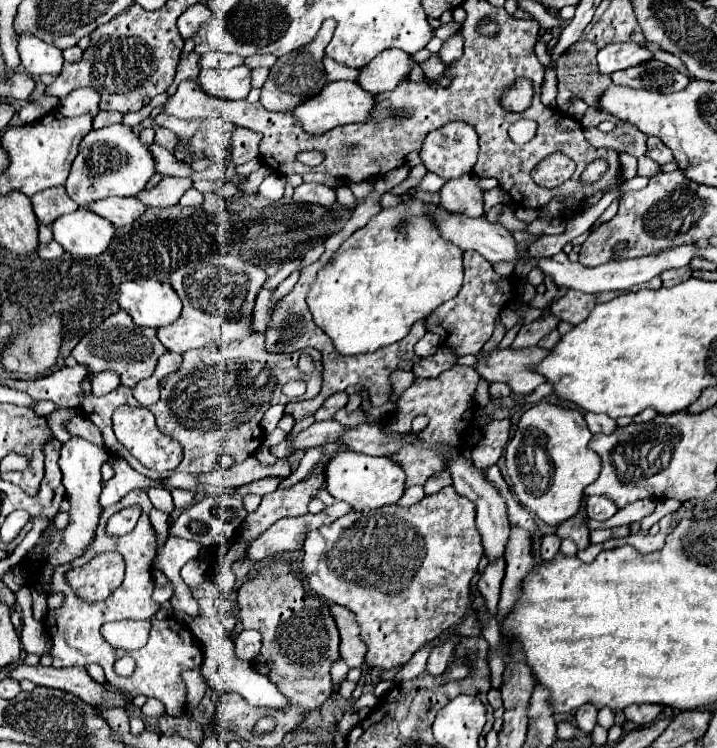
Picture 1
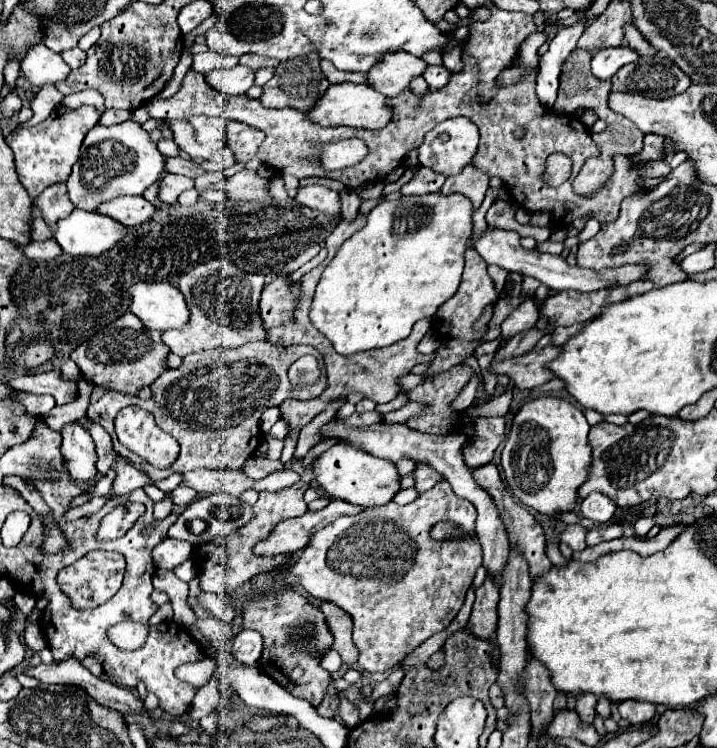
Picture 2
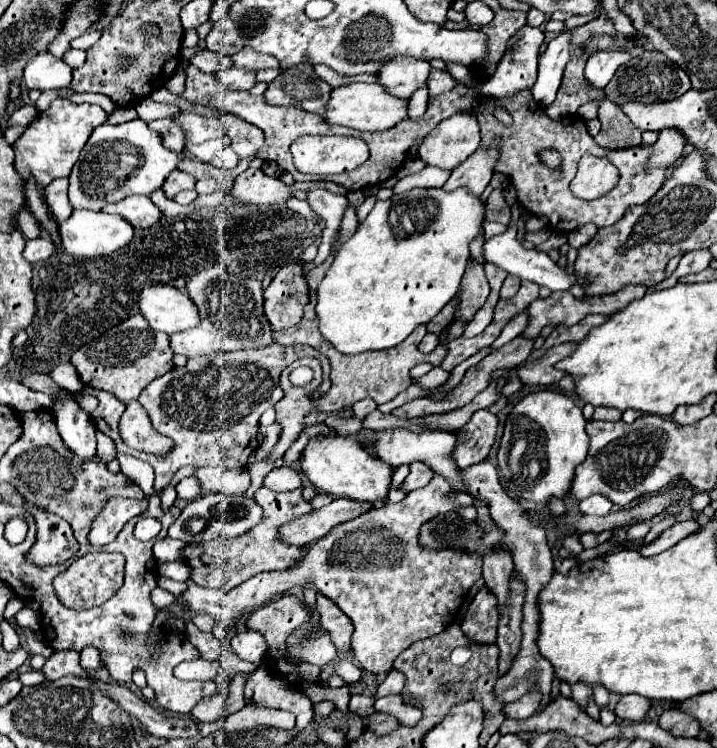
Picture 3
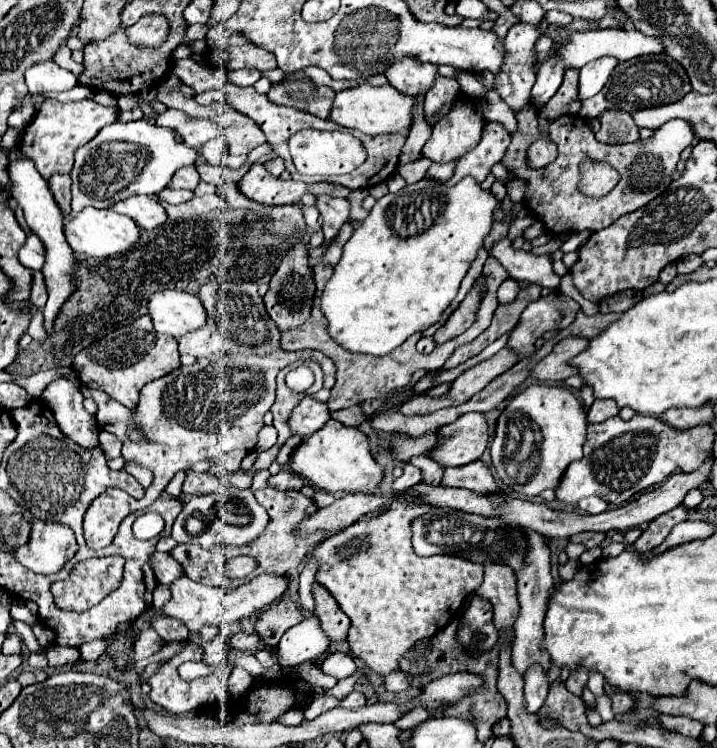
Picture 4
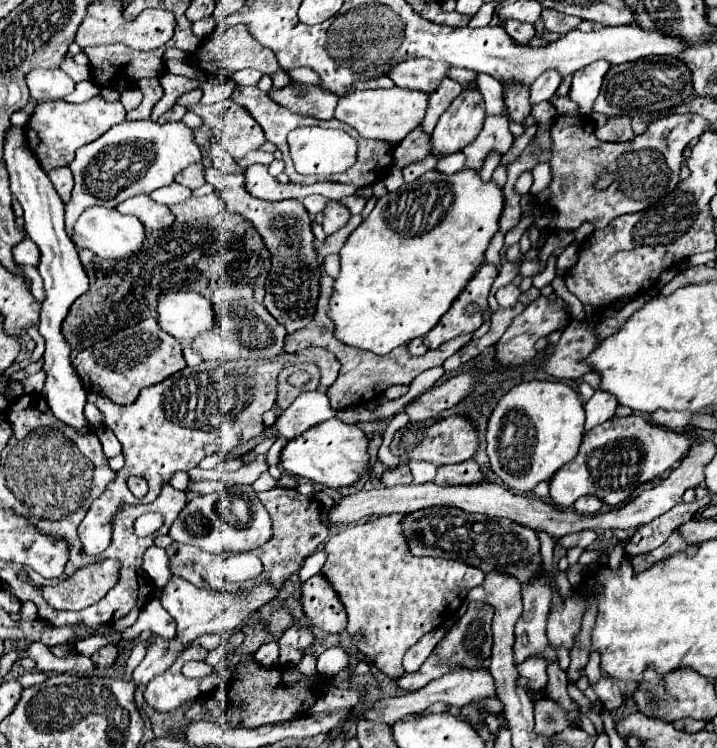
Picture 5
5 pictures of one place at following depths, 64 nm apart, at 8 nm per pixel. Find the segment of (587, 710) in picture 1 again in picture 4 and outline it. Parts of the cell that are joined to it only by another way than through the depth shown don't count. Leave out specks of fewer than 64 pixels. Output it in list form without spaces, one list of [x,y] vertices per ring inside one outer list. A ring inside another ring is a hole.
[[[574,668],[574,672],[570,672],[570,676],[568,676],[568,680],[566,680],[566,688],[572,692],[572,694],[576,694],[576,696],[580,696],[582,694],[582,688],[586,686],[586,682],[588,682],[588,672],[586,672],[586,668]]]

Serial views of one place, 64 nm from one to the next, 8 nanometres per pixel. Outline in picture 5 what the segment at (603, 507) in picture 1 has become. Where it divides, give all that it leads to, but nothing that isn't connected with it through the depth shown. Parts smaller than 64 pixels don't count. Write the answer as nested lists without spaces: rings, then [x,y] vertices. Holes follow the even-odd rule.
[[[582,496],[574,504],[576,512],[580,512],[580,514],[596,514],[600,510],[600,506],[602,506],[602,502],[596,496]]]

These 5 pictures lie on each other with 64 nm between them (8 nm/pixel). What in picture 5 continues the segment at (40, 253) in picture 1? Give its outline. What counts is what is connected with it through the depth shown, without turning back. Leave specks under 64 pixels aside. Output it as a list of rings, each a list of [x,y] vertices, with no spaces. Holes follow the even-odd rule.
[[[24,238],[20,244],[14,246],[12,250],[14,254],[14,260],[18,264],[30,264],[30,266],[38,266],[38,260],[40,260],[40,250],[36,248],[36,244],[32,244],[32,240]]]

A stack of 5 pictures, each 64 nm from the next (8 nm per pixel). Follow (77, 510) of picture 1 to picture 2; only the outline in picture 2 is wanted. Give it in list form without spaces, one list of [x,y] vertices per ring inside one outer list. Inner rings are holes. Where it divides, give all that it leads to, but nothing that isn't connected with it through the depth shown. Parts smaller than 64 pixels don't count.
[[[78,422],[62,426],[62,456],[74,482],[86,482],[96,474],[96,448],[90,432]]]

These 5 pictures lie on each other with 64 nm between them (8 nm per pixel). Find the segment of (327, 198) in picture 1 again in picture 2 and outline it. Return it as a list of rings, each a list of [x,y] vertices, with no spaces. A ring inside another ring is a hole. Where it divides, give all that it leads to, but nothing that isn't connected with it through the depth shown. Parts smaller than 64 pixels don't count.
[[[306,186],[306,188],[300,188],[298,190],[298,196],[296,196],[296,202],[312,208],[312,210],[318,210],[318,212],[324,212],[324,214],[334,214],[334,216],[340,216],[340,208],[342,208],[342,202],[340,202],[340,194],[334,192],[334,190],[328,190],[326,186]]]

